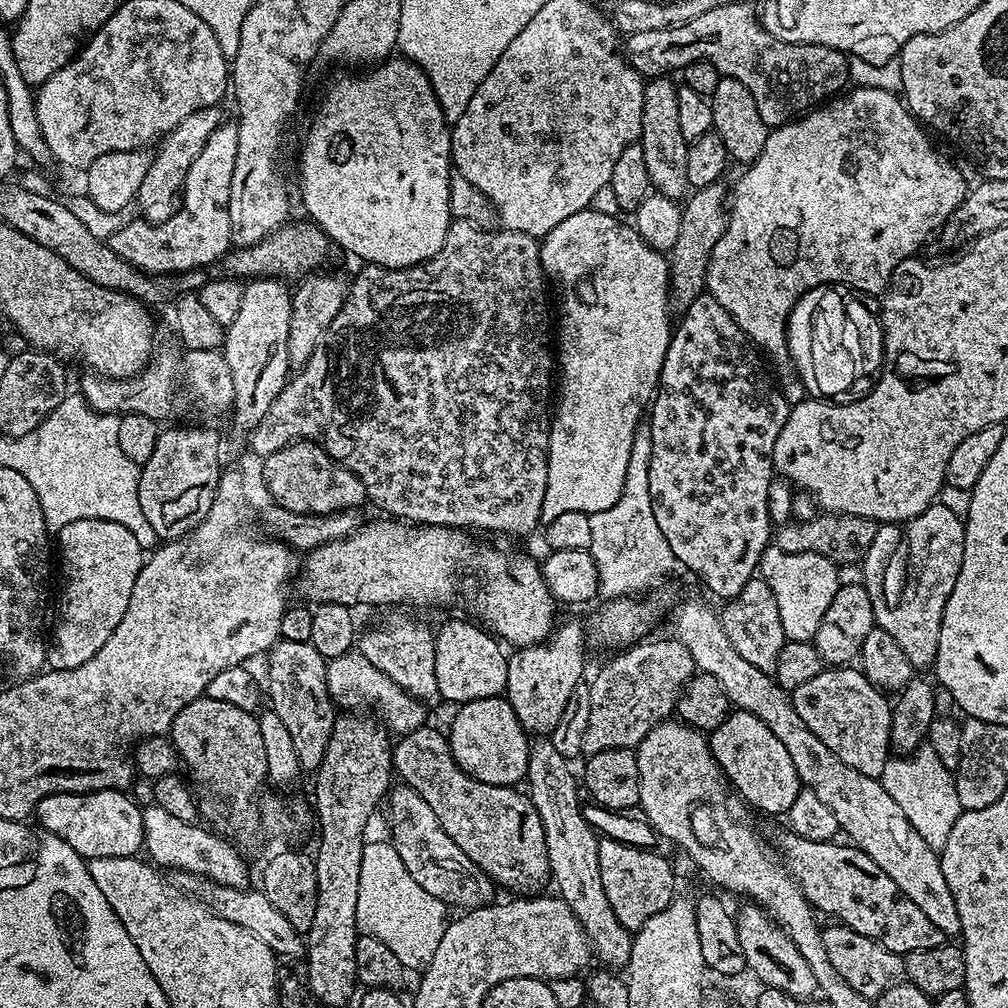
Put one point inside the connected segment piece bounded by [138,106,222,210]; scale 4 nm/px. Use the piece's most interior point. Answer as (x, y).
(184, 146)

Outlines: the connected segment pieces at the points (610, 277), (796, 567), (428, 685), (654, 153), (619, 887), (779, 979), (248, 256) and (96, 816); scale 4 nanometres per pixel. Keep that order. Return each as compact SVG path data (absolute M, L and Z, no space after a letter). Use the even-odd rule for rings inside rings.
M585 210L578 214L570 214L566 222L558 222L554 230L550 230L542 237L540 244L540 261L544 267L544 275L560 287L560 304L564 307L564 317L560 320L558 328L558 388L560 384L560 401L555 401L554 415L550 420L548 430L548 489L544 499L543 515L551 518L558 514L566 514L570 510L594 513L604 512L614 506L622 494L623 482L626 480L627 462L630 458L631 443L636 432L640 415L645 415L650 401L660 383L662 362L666 358L668 342L672 338L673 329L668 328L668 256L654 250L636 232L631 223L623 224L622 219L610 214L602 214Z
M769 546L760 559L761 579L770 586L777 599L778 614L781 615L782 630L787 640L813 641L816 637L818 622L830 606L830 601L837 592L837 565L823 559L821 555L790 554L781 548Z
M392 620L381 628L372 628L361 635L358 640L358 651L361 656L382 670L390 680L404 692L408 692L421 702L440 700L438 682L434 674L434 639L433 629L419 624L416 620Z
M657 75L656 80L649 79L644 86L642 102L642 130L638 143L642 146L642 154L646 158L646 170L650 174L650 182L655 191L666 198L680 202L689 195L688 178L686 176L686 154L690 141L682 138L682 130L678 123L677 85L671 84L669 77Z
M600 840L598 866L602 870L602 890L606 890L606 898L610 898L614 914L618 914L618 922L629 930L641 928L654 914L666 910L674 895L672 887L676 880L672 877L672 868L657 852L618 840Z
M744 902L740 909L735 909L738 926L738 942L742 946L742 954L747 971L753 972L760 984L769 988L777 988L796 999L807 1000L817 995L814 974L810 966L806 966L806 958L798 954L798 946L794 946L786 930L780 927L759 904Z
M285 223L283 228L270 233L262 238L262 242L252 244L249 248L233 247L222 260L222 265L228 271L225 273L232 278L283 278L288 282L296 282L315 273L321 267L319 264L328 256L330 239L315 223L292 223Z
M103 788L97 792L59 792L50 794L38 802L34 816L40 819L39 827L43 831L54 834L66 842L85 861L94 858L122 858L123 856L135 856L144 848L144 814L141 805L136 805L128 797L129 793L114 788Z

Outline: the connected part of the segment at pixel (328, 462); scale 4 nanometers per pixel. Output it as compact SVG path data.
M298 440L295 444L288 444L282 450L263 457L262 464L264 464L264 484L272 495L271 499L286 510L300 512L303 516L325 516L347 508L359 509L360 503L365 503L364 487L359 478L350 470L343 468L336 460L331 460L320 445L310 440Z

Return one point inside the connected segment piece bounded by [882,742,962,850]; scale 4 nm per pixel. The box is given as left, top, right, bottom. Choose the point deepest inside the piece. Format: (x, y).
(926, 792)

